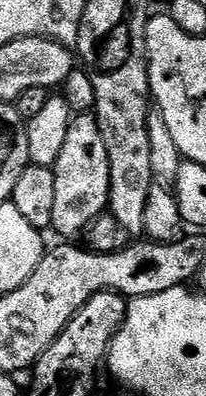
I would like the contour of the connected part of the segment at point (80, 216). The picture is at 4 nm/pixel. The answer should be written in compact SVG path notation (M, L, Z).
M79 115L72 120L69 135L65 135L65 147L61 147L53 168L57 184L51 229L63 236L60 238L75 239L78 233L86 234L91 224L108 212L111 203L109 151L96 117Z

